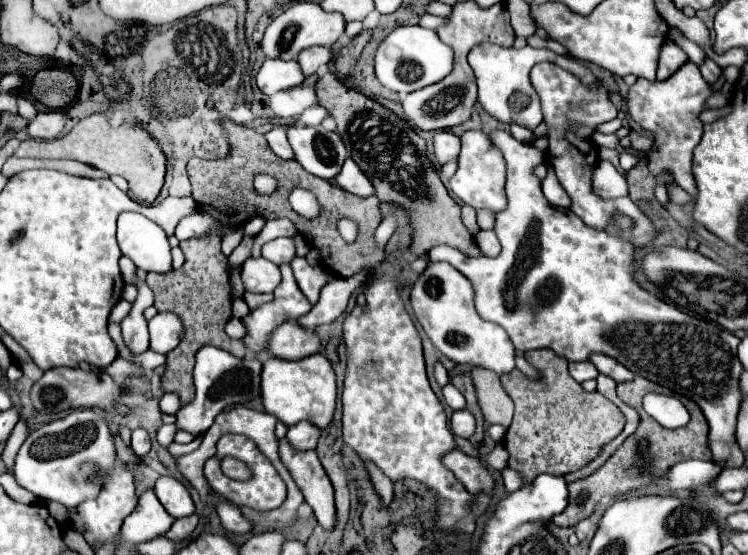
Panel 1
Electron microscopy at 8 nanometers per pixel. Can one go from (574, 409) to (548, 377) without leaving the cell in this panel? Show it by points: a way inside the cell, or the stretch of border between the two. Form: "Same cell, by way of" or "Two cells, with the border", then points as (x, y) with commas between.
Same cell, by way of (564, 389)

